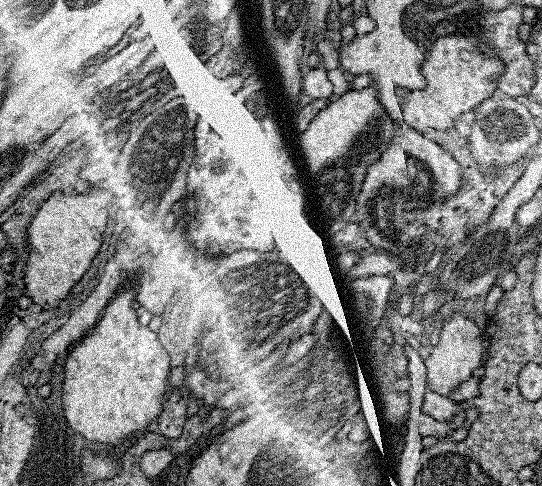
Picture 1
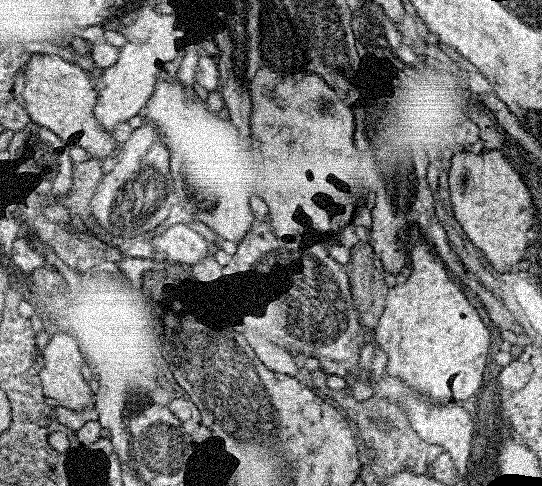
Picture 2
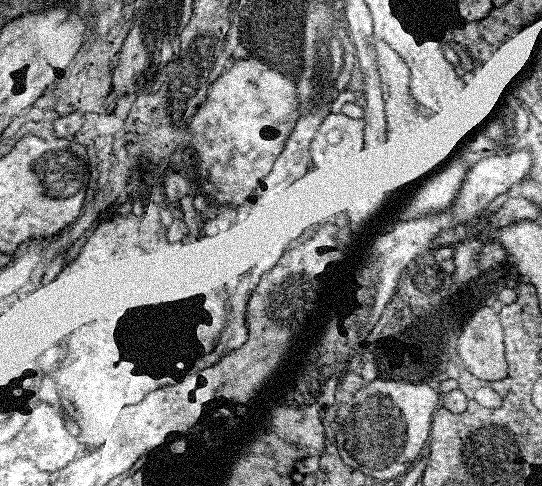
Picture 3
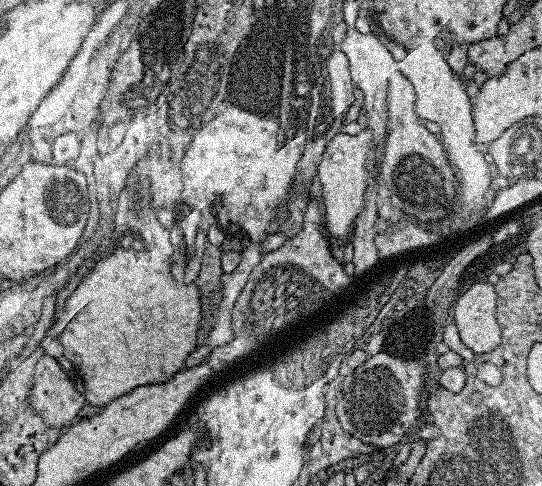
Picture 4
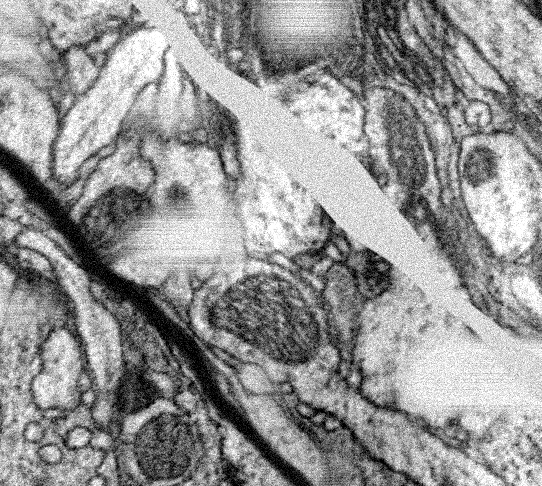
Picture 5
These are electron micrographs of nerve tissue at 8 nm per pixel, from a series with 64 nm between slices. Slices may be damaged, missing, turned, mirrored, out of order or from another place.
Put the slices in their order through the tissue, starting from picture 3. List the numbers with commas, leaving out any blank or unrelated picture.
3, 4, 5, 2, 1

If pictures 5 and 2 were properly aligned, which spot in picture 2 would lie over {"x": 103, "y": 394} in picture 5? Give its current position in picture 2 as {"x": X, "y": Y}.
{"x": 105, "y": 389}

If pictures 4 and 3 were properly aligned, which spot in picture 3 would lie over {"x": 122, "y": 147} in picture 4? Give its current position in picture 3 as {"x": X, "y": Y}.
{"x": 123, "y": 128}

